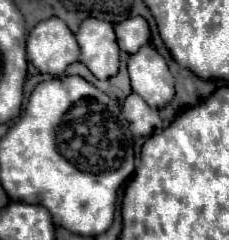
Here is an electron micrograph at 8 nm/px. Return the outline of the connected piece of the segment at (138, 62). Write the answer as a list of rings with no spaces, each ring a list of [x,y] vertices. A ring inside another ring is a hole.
[[[142,46],[128,60],[132,90],[152,108],[164,108],[174,98],[174,78],[166,60],[150,46]]]

